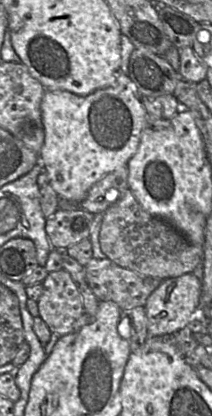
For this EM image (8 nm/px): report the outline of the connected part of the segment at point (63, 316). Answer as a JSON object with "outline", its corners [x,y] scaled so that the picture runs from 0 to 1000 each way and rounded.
{"outline":[[[307,647],[226,656],[198,685],[203,704],[175,721],[184,760],[245,800],[278,808],[335,800],[349,793],[349,776],[401,752],[368,685]]]}

